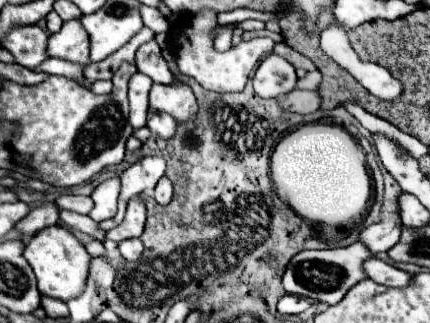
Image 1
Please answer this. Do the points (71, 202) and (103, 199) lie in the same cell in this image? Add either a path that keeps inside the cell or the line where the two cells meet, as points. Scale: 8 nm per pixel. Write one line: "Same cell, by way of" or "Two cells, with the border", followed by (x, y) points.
Two cells, with the border (88, 215), (92, 211), (92, 208), (94, 207), (94, 203), (91, 196)

